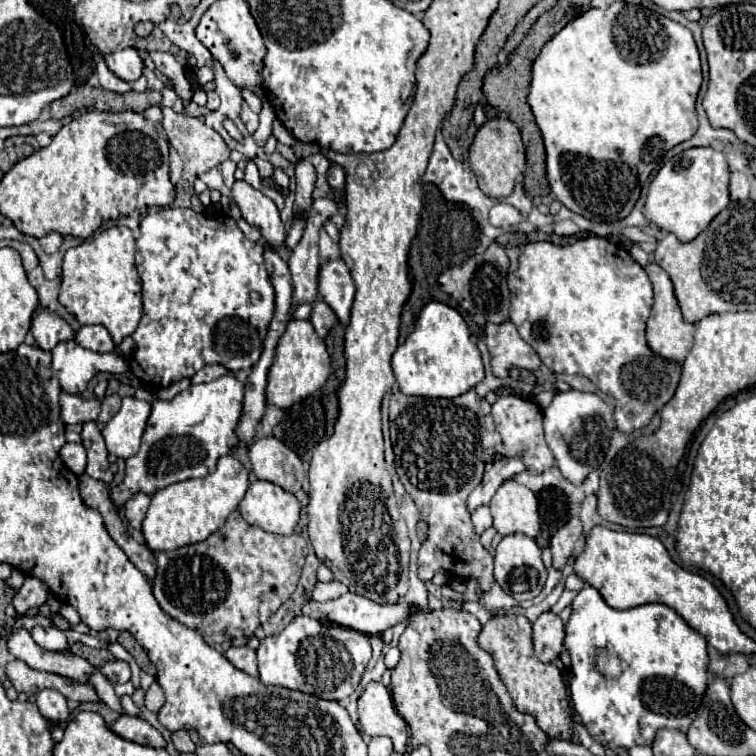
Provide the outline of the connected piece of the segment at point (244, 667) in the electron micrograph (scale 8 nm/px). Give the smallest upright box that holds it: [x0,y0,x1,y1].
[224,646,258,676]

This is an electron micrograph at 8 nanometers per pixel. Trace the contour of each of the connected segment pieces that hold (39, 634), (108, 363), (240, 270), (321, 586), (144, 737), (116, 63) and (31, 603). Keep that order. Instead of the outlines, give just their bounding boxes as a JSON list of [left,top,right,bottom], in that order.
[[30,626,68,652],[52,340,128,394],[132,208,274,386],[312,580,346,602],[112,714,166,748],[106,48,144,82],[12,576,48,614]]

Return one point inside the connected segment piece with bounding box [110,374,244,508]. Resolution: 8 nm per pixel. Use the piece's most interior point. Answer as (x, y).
(185, 436)

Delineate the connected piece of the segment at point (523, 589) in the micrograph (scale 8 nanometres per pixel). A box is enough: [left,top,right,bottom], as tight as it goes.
[494,534,546,602]

